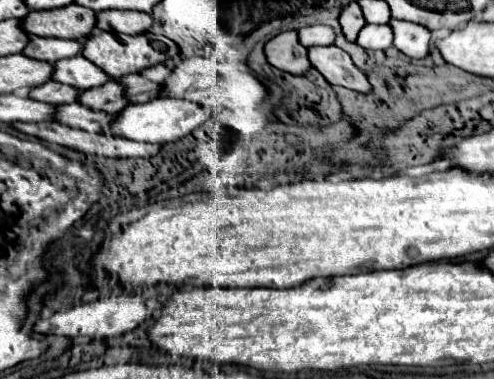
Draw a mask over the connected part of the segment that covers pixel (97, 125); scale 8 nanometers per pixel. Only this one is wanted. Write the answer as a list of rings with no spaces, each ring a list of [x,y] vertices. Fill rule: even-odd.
[[[67,103],[67,105],[59,105],[55,109],[53,119],[57,123],[73,127],[73,129],[101,133],[103,127],[107,127],[107,119],[111,119],[111,115],[103,115],[101,111],[91,111],[91,109],[83,107],[81,103]]]

